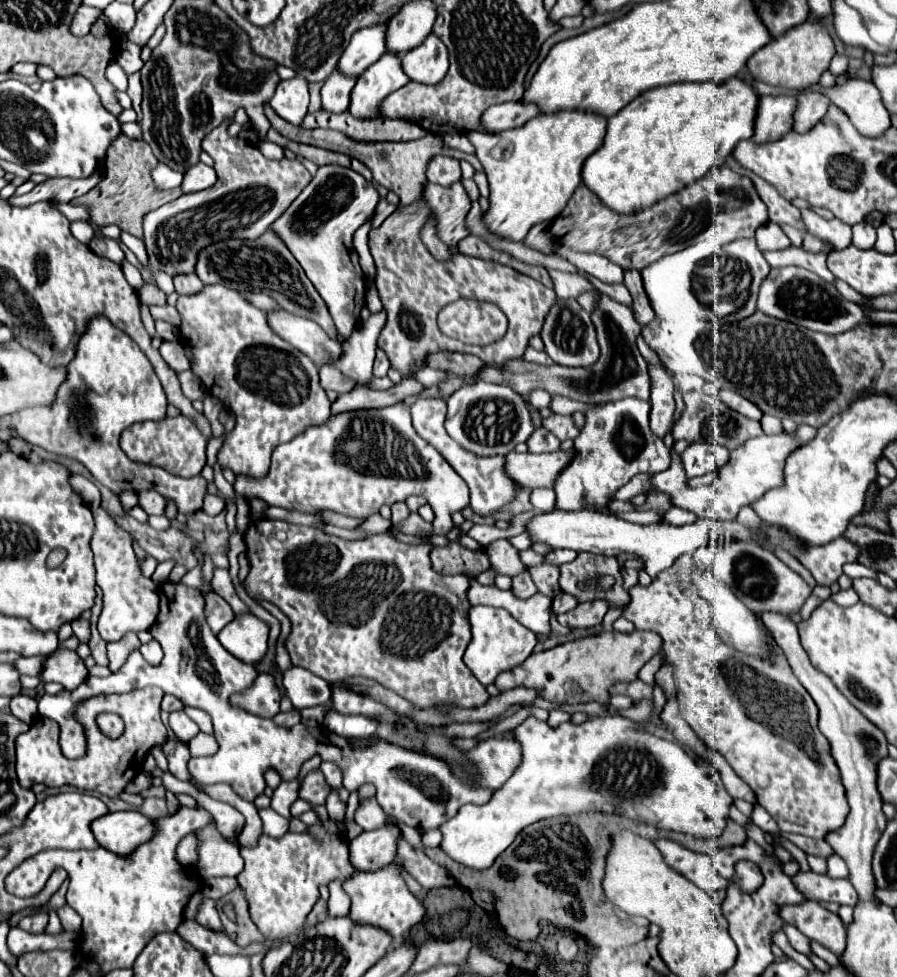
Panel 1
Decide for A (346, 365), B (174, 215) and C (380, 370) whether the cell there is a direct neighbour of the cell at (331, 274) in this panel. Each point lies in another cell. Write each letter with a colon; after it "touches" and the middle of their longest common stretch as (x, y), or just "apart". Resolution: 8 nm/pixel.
A: touches (354, 329)
B: touches (293, 202)
C: apart

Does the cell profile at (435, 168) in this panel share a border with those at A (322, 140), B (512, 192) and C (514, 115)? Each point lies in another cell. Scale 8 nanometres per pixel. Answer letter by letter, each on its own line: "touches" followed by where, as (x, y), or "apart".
A: touches (437, 156)
B: apart
C: apart

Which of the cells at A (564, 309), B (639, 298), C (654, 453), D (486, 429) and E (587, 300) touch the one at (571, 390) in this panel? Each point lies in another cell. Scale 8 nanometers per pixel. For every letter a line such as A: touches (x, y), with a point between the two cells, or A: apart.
A: touches (596, 338)
B: touches (633, 316)
C: touches (621, 398)
D: touches (515, 390)
E: touches (596, 305)

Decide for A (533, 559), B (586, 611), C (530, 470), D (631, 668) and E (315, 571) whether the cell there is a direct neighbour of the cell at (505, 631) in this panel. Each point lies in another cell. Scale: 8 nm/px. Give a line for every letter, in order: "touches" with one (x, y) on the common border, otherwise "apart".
A: apart
B: apart
C: apart
D: touches (512, 667)
E: touches (466, 649)

